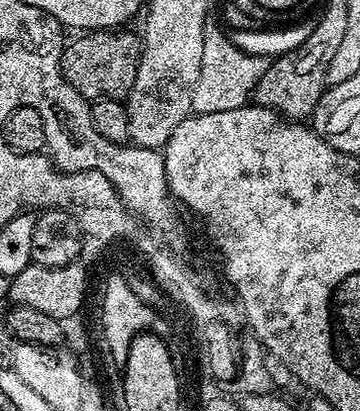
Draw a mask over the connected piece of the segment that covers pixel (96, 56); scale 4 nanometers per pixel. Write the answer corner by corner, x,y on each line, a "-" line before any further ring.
93,29
81,33
77,40
66,42
61,53
61,72
76,91
87,100
124,100
135,85
137,65
141,61
143,43
129,29

